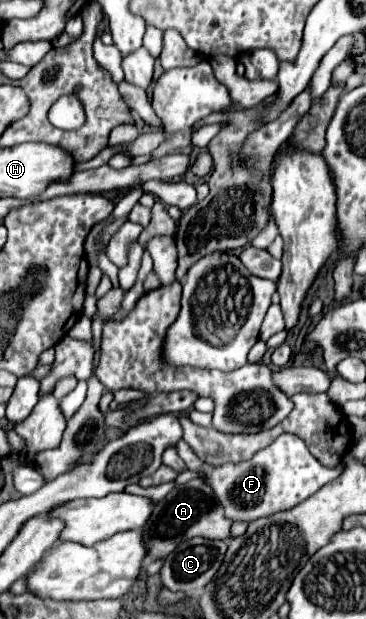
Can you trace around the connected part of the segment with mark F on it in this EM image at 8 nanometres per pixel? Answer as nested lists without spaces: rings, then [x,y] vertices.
[[[281,434],[267,448],[257,452],[251,460],[239,464],[229,462],[213,466],[209,462],[203,462],[183,440],[177,444],[177,452],[185,460],[189,470],[203,474],[203,482],[213,488],[217,502],[225,510],[225,518],[229,518],[231,522],[253,522],[257,518],[271,516],[287,508],[295,508],[343,472],[343,464],[337,464],[333,468],[323,466],[309,452],[305,442],[293,434]]]

